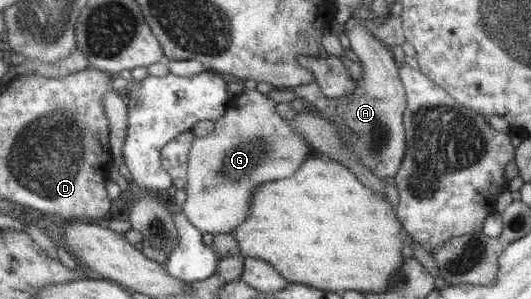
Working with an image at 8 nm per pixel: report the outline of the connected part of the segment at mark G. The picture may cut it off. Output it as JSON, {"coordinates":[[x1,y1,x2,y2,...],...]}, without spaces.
{"coordinates":[[243,90,239,95,231,96,227,109,225,110,225,114,214,122,211,133,207,133,207,135,203,137,193,138,191,147,189,148,186,186,184,187,186,198,180,207,183,215,189,220,189,223,195,226,195,228,199,229,201,233,229,234,229,231,233,231,233,229,235,229,235,227,237,227,241,221,245,221,245,217,247,217,247,213,249,213,251,197,253,197,253,193,255,193,255,187,259,187,259,185,263,185,263,183,267,183,267,181,275,181,275,179,279,180,285,177,291,177,291,175,293,175,293,173,299,169,299,165,305,161,305,157,307,157,307,153,309,153,307,142,303,139,301,134,297,134,297,132,291,128,289,120,286,121,285,119,279,117,279,115,275,112,275,105,276,103,273,102,273,100,257,90]]}

